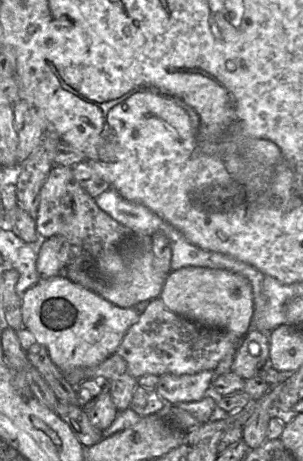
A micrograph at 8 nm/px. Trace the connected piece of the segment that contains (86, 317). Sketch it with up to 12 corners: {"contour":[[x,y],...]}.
{"contour":[[60,275],[24,325],[62,373],[103,362],[140,317]]}

